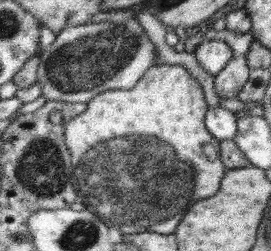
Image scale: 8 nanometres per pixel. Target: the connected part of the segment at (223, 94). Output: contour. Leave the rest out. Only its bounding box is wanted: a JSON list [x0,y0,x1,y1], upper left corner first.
[215,57,250,98]

